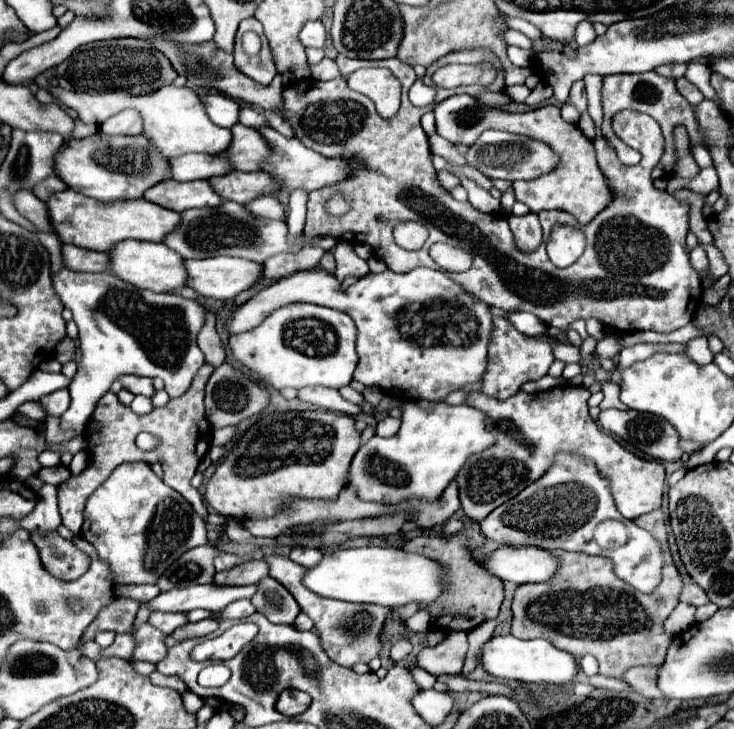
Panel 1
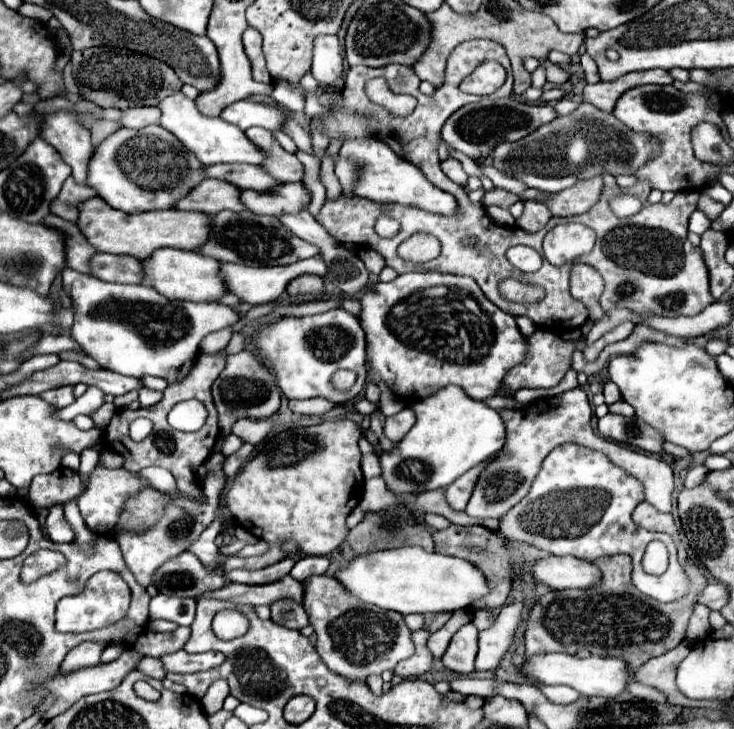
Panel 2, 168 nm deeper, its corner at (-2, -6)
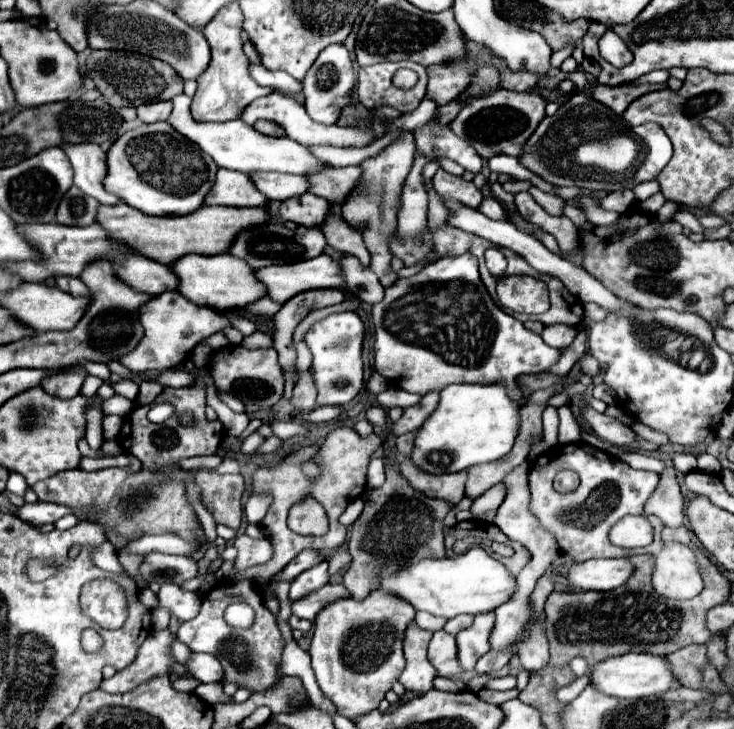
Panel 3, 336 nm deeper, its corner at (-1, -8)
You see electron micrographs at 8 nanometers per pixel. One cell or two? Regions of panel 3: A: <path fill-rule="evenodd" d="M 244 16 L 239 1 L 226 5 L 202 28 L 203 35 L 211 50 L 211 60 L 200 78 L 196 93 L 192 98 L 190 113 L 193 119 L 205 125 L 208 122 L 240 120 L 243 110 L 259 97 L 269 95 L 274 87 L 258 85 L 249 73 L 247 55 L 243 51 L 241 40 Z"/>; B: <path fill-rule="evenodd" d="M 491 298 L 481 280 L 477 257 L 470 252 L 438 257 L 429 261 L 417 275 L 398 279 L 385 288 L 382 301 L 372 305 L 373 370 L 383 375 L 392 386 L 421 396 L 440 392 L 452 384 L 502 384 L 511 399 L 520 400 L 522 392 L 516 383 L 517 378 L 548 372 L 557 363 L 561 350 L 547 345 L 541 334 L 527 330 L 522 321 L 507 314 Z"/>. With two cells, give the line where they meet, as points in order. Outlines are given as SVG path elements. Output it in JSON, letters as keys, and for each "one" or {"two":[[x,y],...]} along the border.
{"A":"one","B":"one"}

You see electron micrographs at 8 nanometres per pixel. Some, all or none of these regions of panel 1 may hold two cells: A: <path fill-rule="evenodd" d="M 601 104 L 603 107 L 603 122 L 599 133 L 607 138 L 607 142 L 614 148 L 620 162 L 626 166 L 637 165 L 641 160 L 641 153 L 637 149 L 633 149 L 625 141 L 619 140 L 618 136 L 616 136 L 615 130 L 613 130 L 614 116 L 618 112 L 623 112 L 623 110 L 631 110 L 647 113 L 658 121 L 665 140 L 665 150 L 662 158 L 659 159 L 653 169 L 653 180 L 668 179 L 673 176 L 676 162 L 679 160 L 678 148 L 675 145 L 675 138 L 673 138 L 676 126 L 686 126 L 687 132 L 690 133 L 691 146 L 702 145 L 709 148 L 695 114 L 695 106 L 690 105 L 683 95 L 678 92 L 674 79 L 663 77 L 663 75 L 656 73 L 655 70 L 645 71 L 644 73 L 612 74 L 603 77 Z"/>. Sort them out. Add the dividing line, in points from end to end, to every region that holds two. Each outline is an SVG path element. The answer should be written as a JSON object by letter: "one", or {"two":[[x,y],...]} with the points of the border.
{"A":"one"}

